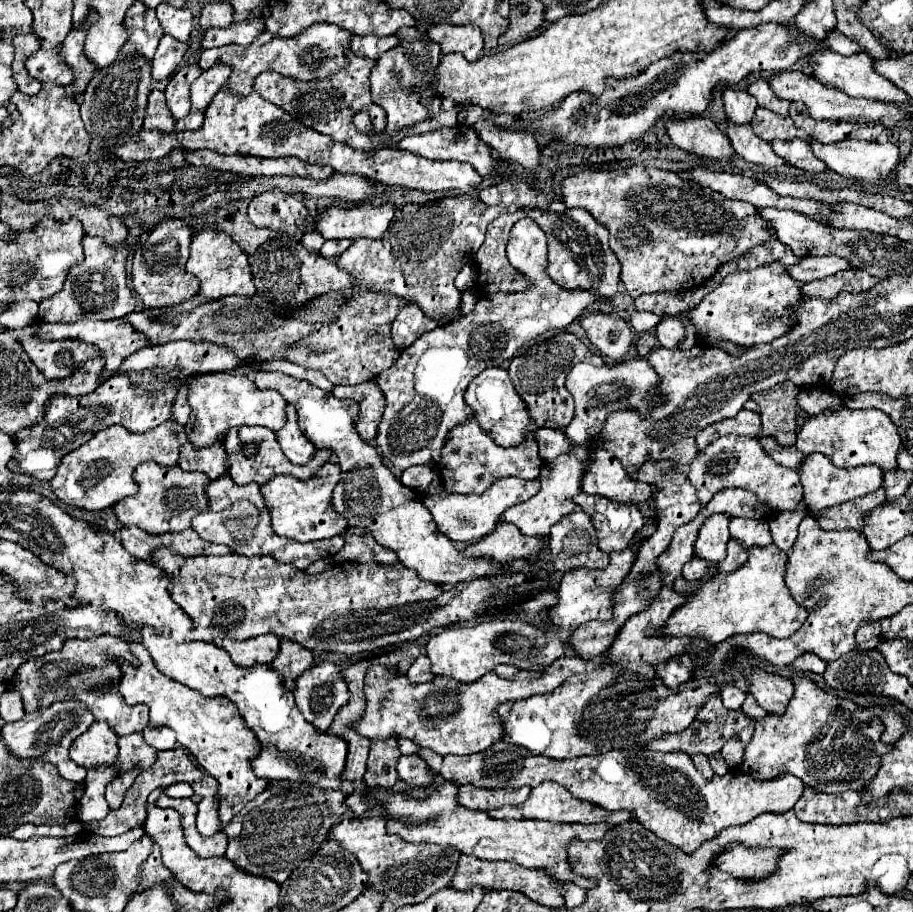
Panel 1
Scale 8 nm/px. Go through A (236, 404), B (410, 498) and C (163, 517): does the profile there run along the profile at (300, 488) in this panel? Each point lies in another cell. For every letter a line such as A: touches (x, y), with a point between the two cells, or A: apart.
A: apart
B: touches (332, 497)
C: apart

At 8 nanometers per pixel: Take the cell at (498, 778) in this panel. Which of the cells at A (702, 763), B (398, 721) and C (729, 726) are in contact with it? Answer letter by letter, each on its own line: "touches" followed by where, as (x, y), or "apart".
A: touches (699, 771)
B: touches (459, 754)
C: touches (664, 751)

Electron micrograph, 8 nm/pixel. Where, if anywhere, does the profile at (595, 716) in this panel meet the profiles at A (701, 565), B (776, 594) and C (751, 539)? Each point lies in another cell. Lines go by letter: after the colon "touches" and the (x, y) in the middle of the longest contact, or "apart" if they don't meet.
A: touches (683, 567)
B: touches (670, 615)
C: touches (750, 517)

